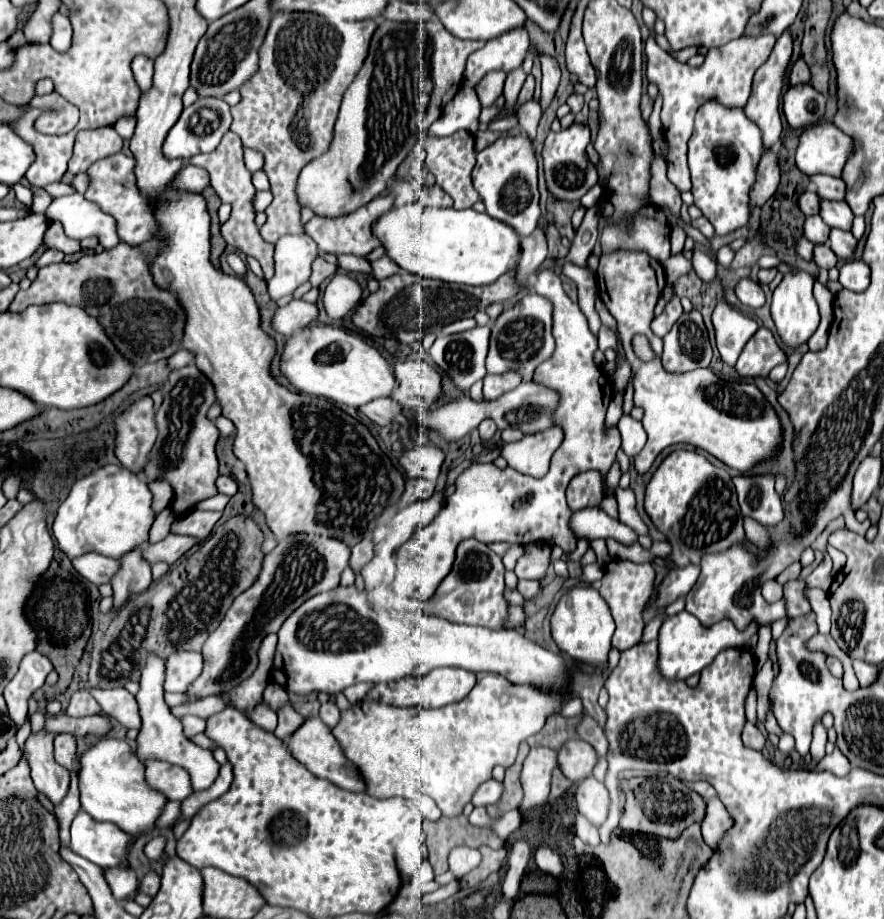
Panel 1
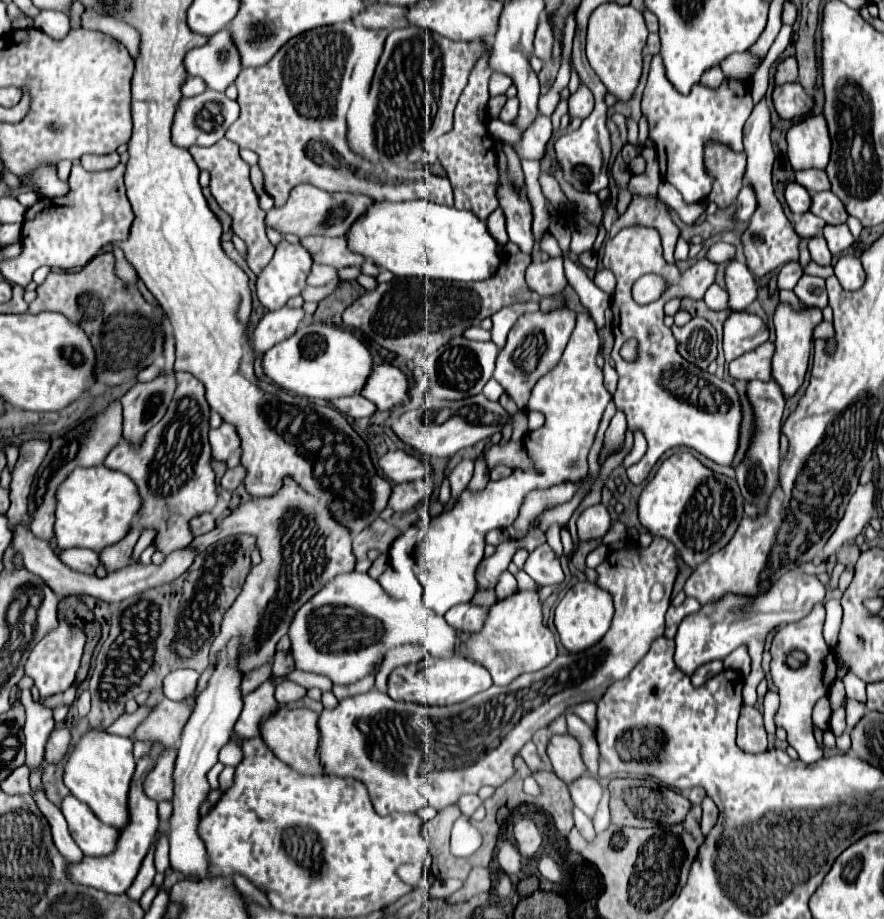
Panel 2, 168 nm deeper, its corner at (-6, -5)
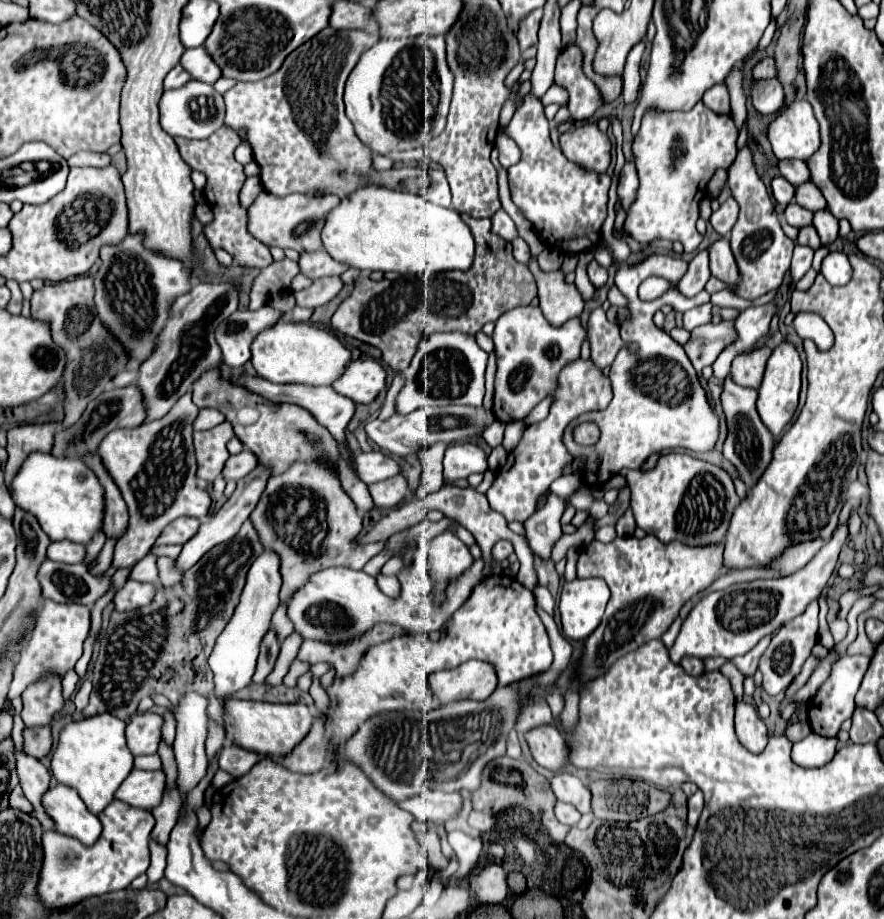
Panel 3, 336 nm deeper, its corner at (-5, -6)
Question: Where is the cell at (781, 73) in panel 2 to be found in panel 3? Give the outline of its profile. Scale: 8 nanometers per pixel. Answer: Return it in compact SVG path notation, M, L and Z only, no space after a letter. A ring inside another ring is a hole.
M767 57L767 59L763 59L761 63L757 63L755 69L753 69L753 77L755 77L755 79L771 79L771 77L777 77L775 59L773 59L773 57Z

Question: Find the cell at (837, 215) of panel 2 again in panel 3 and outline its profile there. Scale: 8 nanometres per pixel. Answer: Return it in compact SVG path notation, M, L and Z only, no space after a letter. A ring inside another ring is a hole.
M803 183L801 187L795 187L795 201L813 213L827 209L827 201L815 183Z

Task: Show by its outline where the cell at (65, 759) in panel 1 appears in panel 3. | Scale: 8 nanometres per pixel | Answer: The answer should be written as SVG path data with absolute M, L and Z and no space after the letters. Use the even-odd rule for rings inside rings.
M37 727L33 731L25 729L23 737L25 737L25 751L27 751L27 755L31 755L35 759L47 757L51 753L51 749L53 749L51 727Z

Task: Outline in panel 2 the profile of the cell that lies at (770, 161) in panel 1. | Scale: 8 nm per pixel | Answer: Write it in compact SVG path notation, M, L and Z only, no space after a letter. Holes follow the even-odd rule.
M744 186L740 192L738 192L738 198L736 198L736 212L732 216L734 222L748 222L750 216L754 214L756 210L756 196L754 196L754 190L750 186Z

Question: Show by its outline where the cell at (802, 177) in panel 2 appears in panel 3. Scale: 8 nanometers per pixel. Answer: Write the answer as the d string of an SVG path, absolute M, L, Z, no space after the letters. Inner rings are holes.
M789 159L789 161L779 161L779 173L795 187L811 181L811 175L809 175L809 167L805 161L795 161L795 159Z

